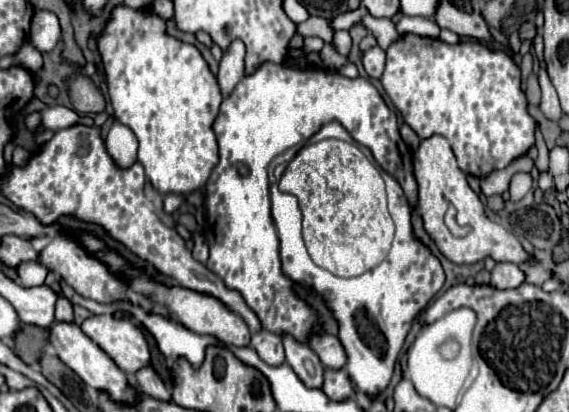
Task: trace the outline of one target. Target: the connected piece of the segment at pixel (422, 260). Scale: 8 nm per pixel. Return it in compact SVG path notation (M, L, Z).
M386 171L380 173L386 181L388 211L396 223L396 237L388 257L378 267L362 273L360 277L332 275L310 259L302 239L302 213L298 209L298 199L290 193L282 193L276 183L270 185L272 221L280 239L282 271L288 279L294 283L306 283L324 299L326 307L332 311L338 323L338 339L346 353L346 369L354 381L354 387L366 395L376 395L388 387L396 359L404 347L414 319L426 309L430 299L446 283L440 259L434 257L434 253L414 237L410 203L400 183Z

